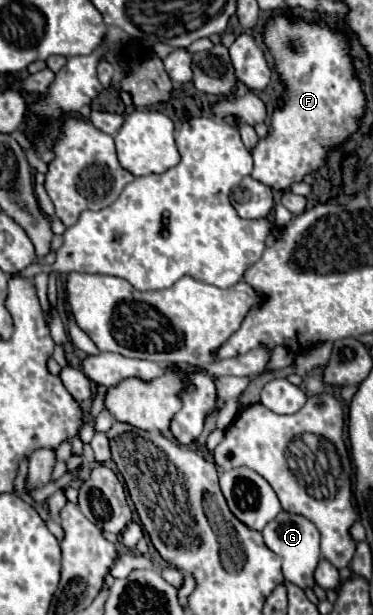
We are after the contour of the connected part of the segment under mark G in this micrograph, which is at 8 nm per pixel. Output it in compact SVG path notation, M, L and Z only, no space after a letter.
M279 512L275 520L271 520L263 530L263 540L271 552L275 552L283 560L283 576L285 580L301 586L311 588L315 584L313 570L319 562L319 530L303 516Z

